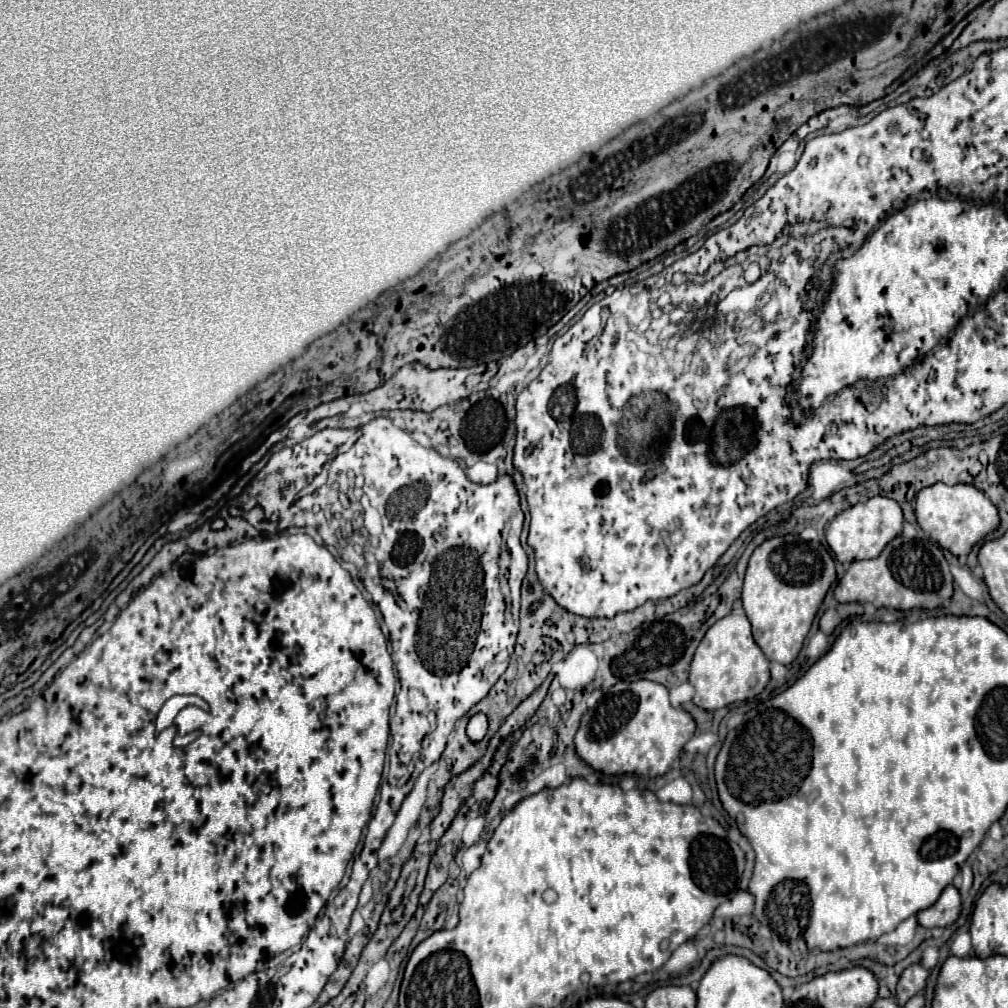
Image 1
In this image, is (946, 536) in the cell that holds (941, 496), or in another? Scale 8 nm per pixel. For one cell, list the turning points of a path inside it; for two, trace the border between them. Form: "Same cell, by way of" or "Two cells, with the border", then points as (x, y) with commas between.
Same cell, by way of (949, 532)

